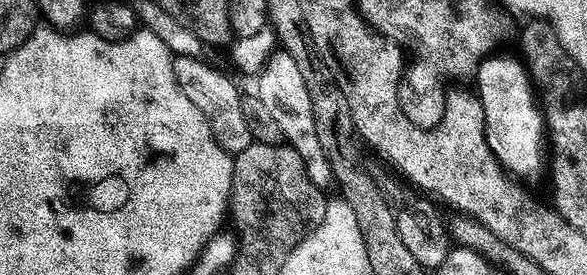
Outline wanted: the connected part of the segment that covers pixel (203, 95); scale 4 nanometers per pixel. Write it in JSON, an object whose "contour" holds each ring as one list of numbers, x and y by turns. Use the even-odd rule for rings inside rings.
{"contour":[[174,57,173,70,177,76,179,87,199,111,207,119,219,147,223,147,230,155,243,152,254,140,247,129,247,122,243,115,242,90,237,90,237,85,225,73,212,69,201,57]]}

